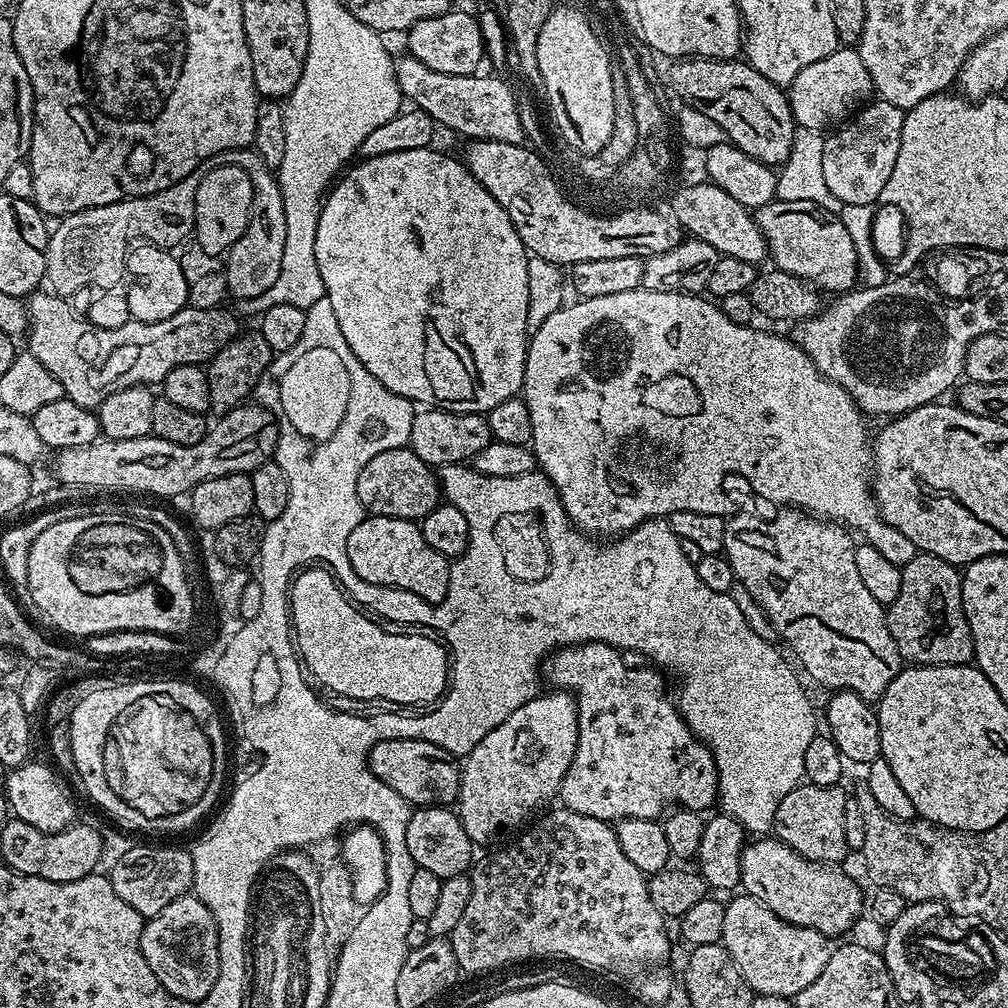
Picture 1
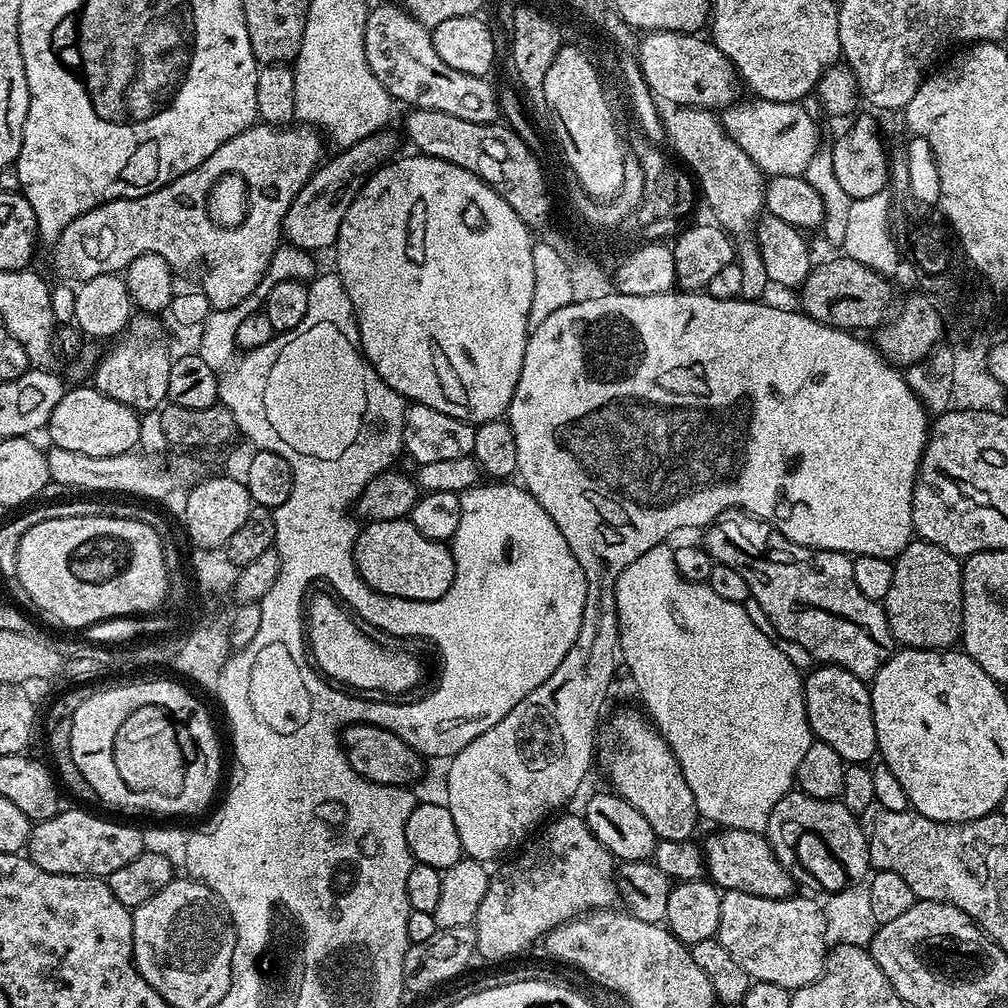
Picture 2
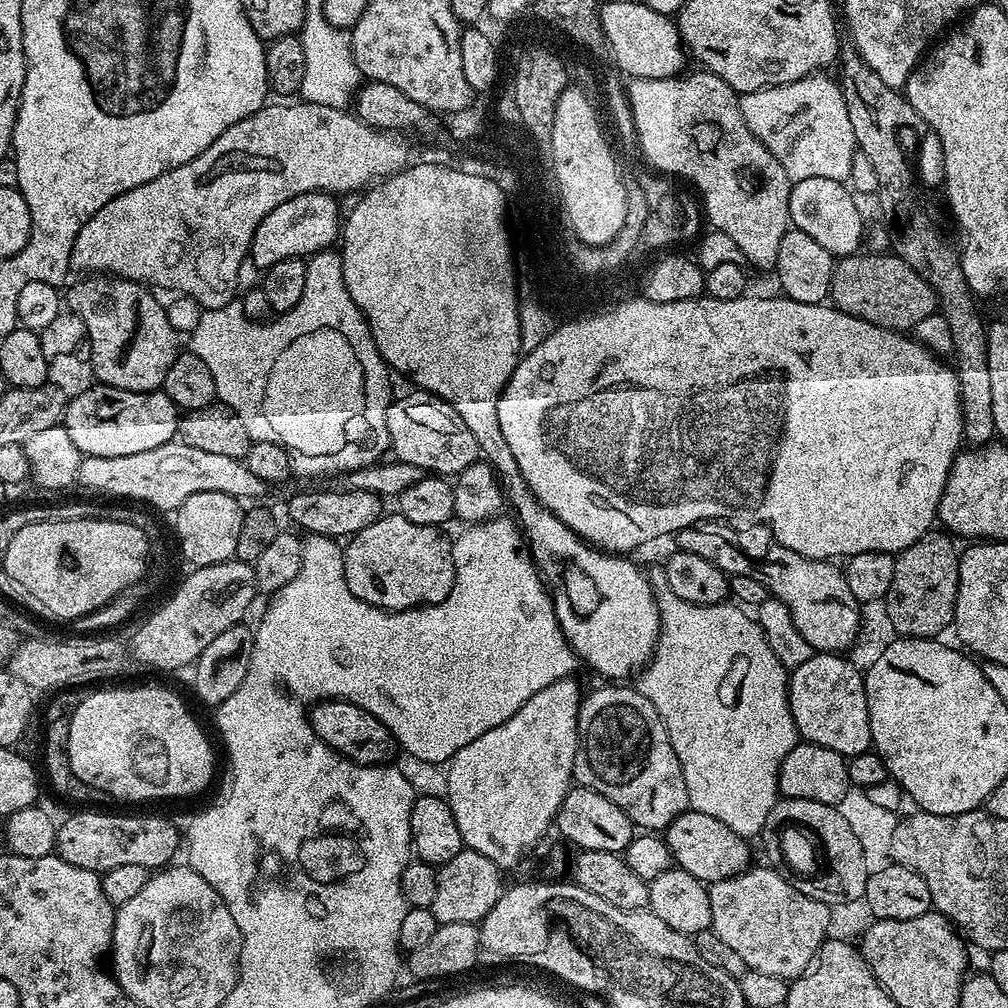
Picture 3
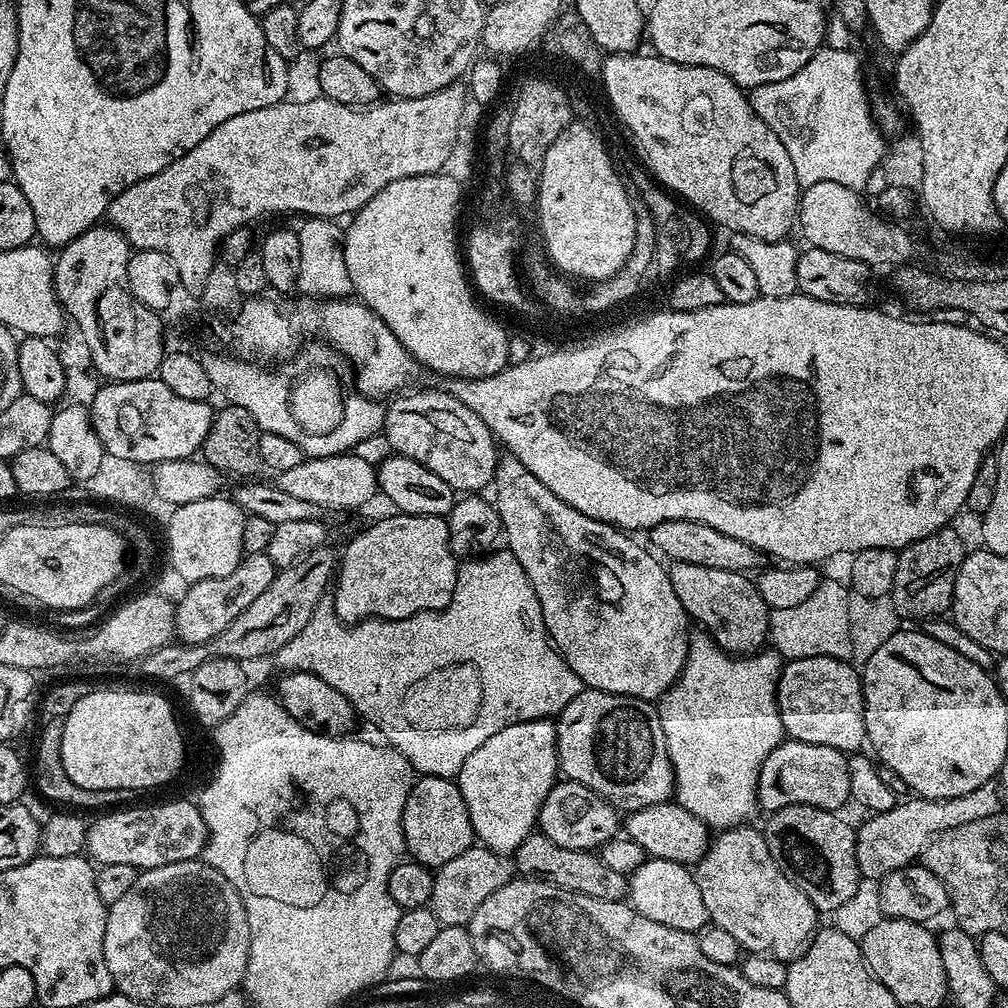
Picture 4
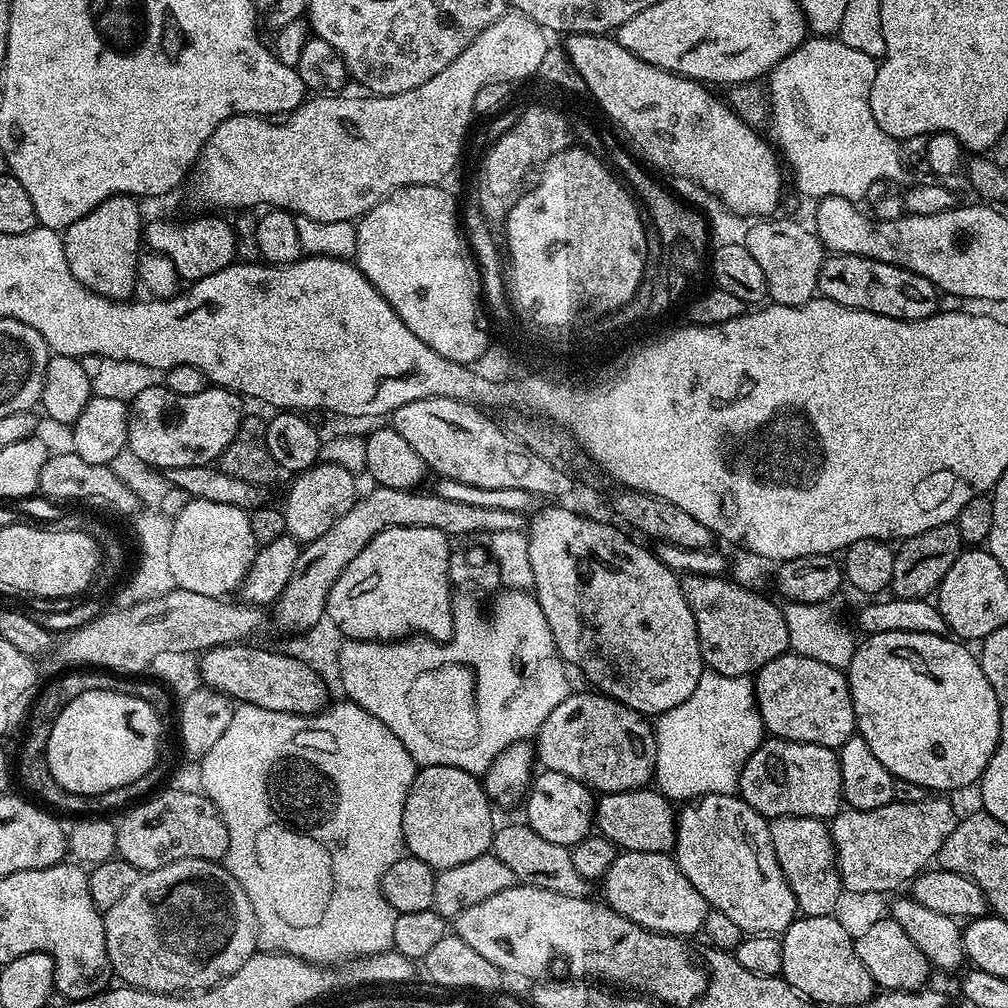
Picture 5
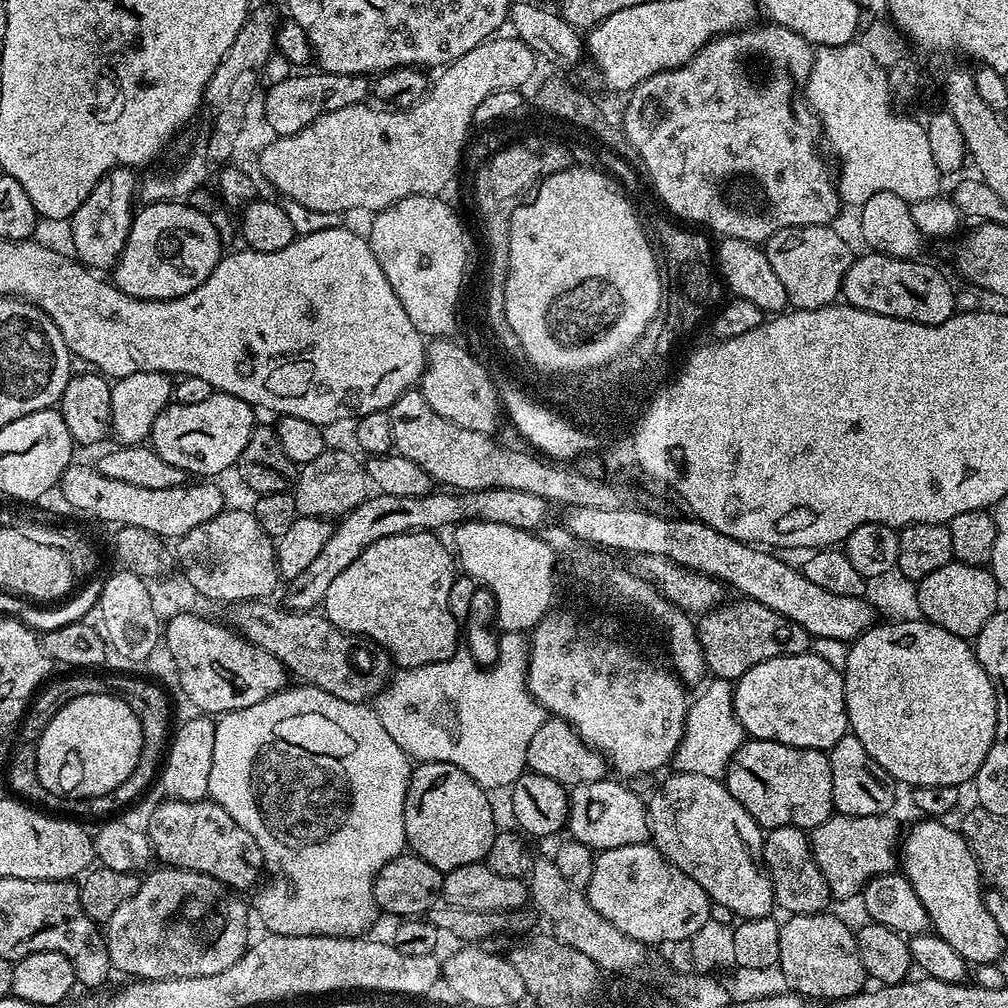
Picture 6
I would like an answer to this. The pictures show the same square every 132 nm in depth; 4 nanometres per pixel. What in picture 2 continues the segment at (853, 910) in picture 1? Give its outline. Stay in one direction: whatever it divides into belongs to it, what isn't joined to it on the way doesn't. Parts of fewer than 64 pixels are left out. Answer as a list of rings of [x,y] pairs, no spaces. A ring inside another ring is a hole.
[[[720,828],[713,832],[716,833],[708,841],[703,841],[702,847],[707,875],[717,888],[729,892],[745,892],[762,898],[793,895],[792,875],[778,862],[767,835],[737,828]]]

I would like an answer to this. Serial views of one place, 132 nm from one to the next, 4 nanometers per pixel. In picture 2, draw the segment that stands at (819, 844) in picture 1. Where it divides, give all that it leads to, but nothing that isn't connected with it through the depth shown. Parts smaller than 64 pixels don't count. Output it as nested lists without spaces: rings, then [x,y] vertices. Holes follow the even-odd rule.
[[[793,790],[780,799],[774,810],[770,810],[766,835],[778,862],[791,875],[803,870],[805,865],[796,857],[795,850],[788,845],[788,840],[784,837],[784,828],[801,828],[804,832],[813,832],[828,847],[829,854],[844,867],[845,874],[850,878],[849,881],[864,882],[869,879],[873,866],[868,849],[868,832],[865,825],[863,828],[856,820],[859,820],[857,813],[846,810],[846,806],[838,798],[834,800],[810,798],[810,794]]]

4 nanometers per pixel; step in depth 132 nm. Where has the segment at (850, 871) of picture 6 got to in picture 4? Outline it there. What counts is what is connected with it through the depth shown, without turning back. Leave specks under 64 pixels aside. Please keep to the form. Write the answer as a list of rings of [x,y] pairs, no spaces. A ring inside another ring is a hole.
[[[988,780],[978,786],[978,790],[970,790],[970,794],[962,794],[958,798],[908,798],[897,802],[890,810],[869,815],[868,821],[856,828],[856,857],[861,877],[880,881],[894,870],[917,863],[937,834],[954,830],[954,826],[966,826],[966,822],[978,822],[978,818],[1001,815],[1000,807],[1002,801],[999,783]]]

